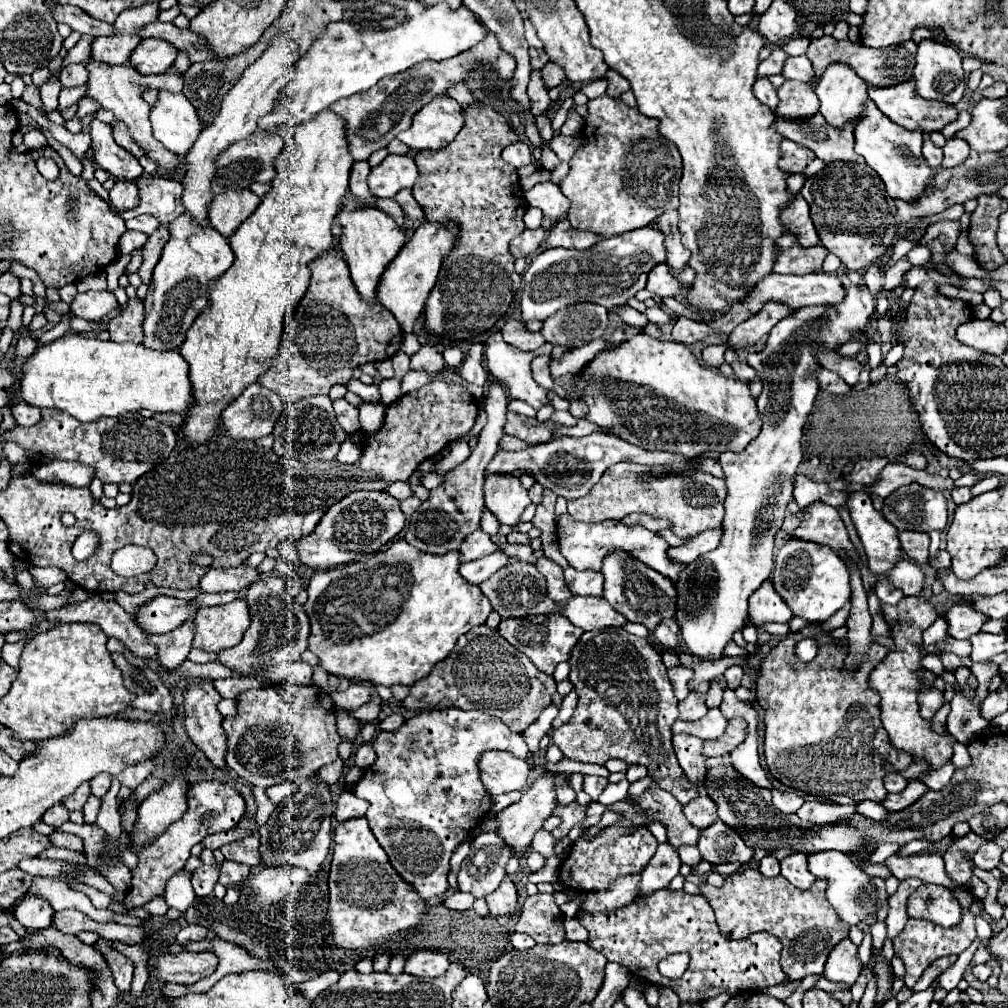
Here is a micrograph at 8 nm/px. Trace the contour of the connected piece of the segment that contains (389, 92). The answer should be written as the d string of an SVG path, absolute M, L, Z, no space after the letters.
M492 34L486 36L478 46L466 50L460 56L454 56L444 62L432 62L426 60L422 64L416 64L414 68L408 68L406 72L400 72L398 76L382 78L378 84L366 92L360 92L358 96L350 96L344 100L338 100L330 110L334 110L338 116L346 120L346 138L350 144L350 154L354 160L366 160L372 152L386 148L402 130L408 130L412 126L412 116L432 102L436 96L442 96L448 92L448 88L456 82L466 82L470 72L488 68L496 74L498 80L508 82L514 74L514 58L506 56L502 52L498 40L494 40Z

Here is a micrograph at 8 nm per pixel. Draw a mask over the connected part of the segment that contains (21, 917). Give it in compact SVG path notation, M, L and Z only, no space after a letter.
M30 892L22 898L18 908L14 910L14 918L24 928L30 928L30 930L40 930L40 928L50 926L52 914L54 914L54 910L52 910L50 902L42 896L36 896L36 894L30 894Z

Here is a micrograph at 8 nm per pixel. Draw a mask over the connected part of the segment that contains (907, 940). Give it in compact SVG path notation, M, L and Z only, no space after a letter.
M954 890L952 892L954 898L958 900L960 908L962 908L962 918L956 926L952 928L942 928L930 920L909 918L904 926L904 930L894 938L894 952L904 960L906 966L906 976L904 982L908 988L912 988L918 978L922 976L922 972L938 958L948 956L948 954L960 954L964 952L976 938L976 928L974 928L974 914L970 912L970 904L974 902L974 896L968 890Z

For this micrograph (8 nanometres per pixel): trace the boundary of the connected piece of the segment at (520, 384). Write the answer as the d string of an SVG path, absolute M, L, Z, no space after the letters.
M496 332L492 334L492 338L486 342L486 366L488 366L488 372L490 376L494 376L498 382L502 382L506 388L508 388L508 394L512 398L520 398L524 400L526 404L530 404L534 410L550 404L550 398L548 398L548 390L538 386L534 380L532 380L532 374L530 374L530 362L532 358L536 356L550 356L552 348L550 344L545 343L544 346L540 346L538 350L532 350L532 352L522 352L510 344L506 344L502 340L502 334Z

